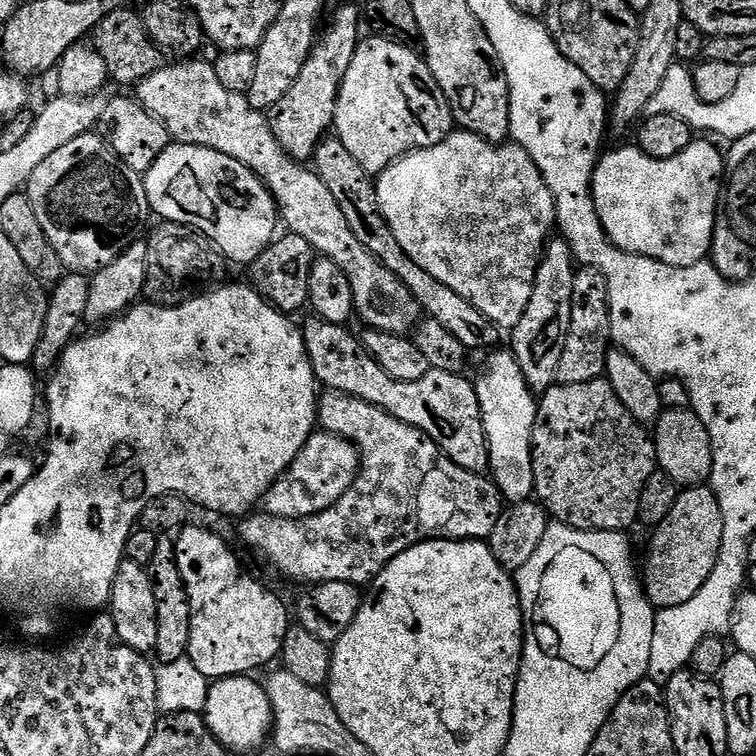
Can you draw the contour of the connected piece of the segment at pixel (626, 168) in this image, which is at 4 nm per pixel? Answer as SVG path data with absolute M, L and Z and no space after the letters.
M708 138L693 139L682 154L665 160L650 158L636 146L605 151L597 159L590 185L592 202L604 232L617 248L633 256L645 256L679 268L694 266L706 259L712 251L716 213L722 199L722 181L726 176L725 153L719 152L711 142Z

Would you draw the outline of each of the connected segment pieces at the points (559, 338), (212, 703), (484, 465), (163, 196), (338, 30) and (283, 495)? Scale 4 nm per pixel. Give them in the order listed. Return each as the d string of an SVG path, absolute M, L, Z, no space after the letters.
M563 238L549 239L545 243L542 255L536 265L536 277L534 278L534 290L530 294L530 302L522 314L519 322L510 329L512 336L511 351L516 353L516 361L526 378L528 387L533 393L543 394L545 390L556 383L556 371L558 370L558 358L562 358L562 346L568 336L570 326L570 302L574 294L574 278L576 268L574 267L574 257L570 246Z
M251 675L225 676L215 681L208 689L206 706L203 717L208 729L225 748L236 752L248 752L256 748L270 736L270 705L266 699L266 692L252 681Z
M311 319L302 324L304 345L312 372L325 389L370 402L422 430L454 463L462 466L462 470L481 474L489 471L488 439L484 437L476 385L471 379L467 380L467 375L433 368L417 380L396 380L379 359L375 360L347 332L349 329L345 325Z
M169 143L168 149L158 157L154 166L143 173L144 189L149 209L160 215L161 221L170 224L185 224L203 234L210 243L219 248L225 261L250 266L266 250L277 235L278 209L276 201L268 193L268 187L242 162L234 158L226 158L226 154L218 154L218 150L210 150L193 144Z
M352 4L342 5L333 14L332 21L326 24L317 35L316 43L306 58L306 66L302 66L302 74L294 78L294 86L290 86L286 98L282 98L282 102L278 102L275 109L267 113L274 138L278 138L281 146L288 151L288 155L301 162L311 161L316 145L327 133L324 131L327 128L329 131L333 127L340 83L350 62L354 60L356 47L362 39L362 12L359 7L355 8Z
M323 430L313 431L312 437L302 446L292 464L283 475L277 477L265 492L262 499L263 511L269 516L284 516L288 520L301 520L304 516L316 516L334 504L352 485L356 473L359 471L359 453L351 441L335 436L333 432Z

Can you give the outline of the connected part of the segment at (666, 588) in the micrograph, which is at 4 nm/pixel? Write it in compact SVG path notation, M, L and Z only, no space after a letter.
M688 486L677 495L670 514L655 525L652 549L648 552L648 561L642 564L642 570L648 574L648 583L642 587L649 602L656 600L653 608L658 610L662 604L667 608L682 606L682 602L690 602L702 590L718 562L723 525L722 510L711 487Z

